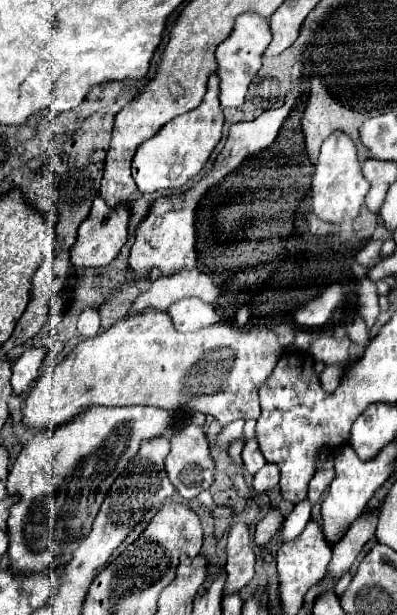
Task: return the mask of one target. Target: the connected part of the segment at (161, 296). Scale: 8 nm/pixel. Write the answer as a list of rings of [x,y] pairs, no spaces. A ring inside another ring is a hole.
[[[182,269],[172,275],[162,275],[152,281],[152,285],[140,293],[130,313],[140,313],[142,309],[156,309],[166,311],[172,303],[184,297],[200,297],[204,301],[216,301],[220,295],[220,289],[212,283],[212,279],[198,269]]]

